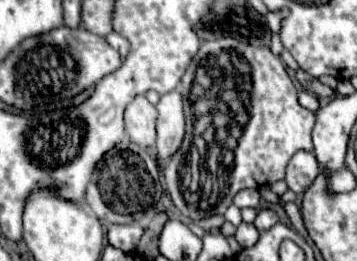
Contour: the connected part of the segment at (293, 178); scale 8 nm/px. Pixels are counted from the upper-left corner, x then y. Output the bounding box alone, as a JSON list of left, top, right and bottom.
[286,152,320,194]

